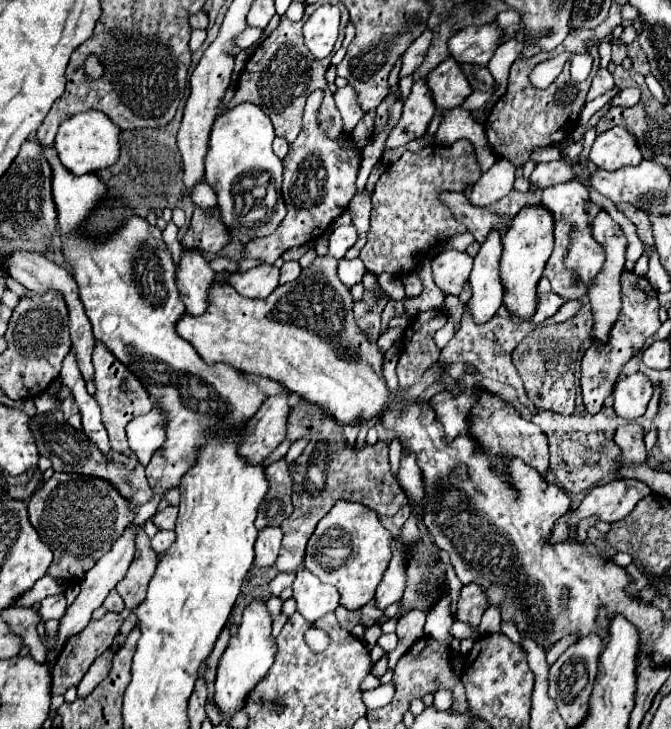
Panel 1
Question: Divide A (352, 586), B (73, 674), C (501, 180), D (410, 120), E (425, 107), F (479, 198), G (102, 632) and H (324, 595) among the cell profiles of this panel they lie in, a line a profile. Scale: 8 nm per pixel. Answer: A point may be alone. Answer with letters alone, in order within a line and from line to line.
A
B G
C F
D E
H

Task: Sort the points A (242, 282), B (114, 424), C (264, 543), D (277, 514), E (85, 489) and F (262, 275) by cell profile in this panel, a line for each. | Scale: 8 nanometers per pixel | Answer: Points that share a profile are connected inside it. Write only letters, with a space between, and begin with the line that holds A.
A F
B
C
D
E

